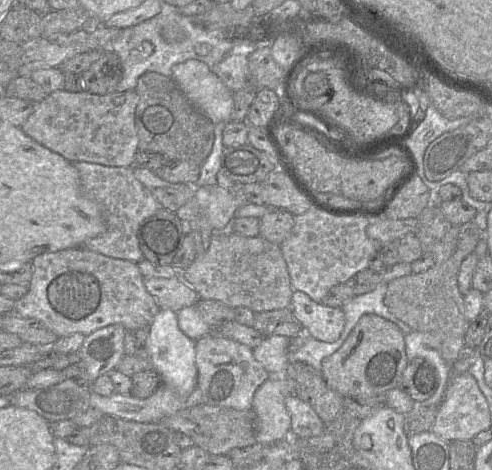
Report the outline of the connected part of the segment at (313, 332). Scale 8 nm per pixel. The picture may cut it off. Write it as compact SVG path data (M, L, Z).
M298 290L292 293L290 308L307 335L328 343L340 337L345 325L342 308L315 302Z

